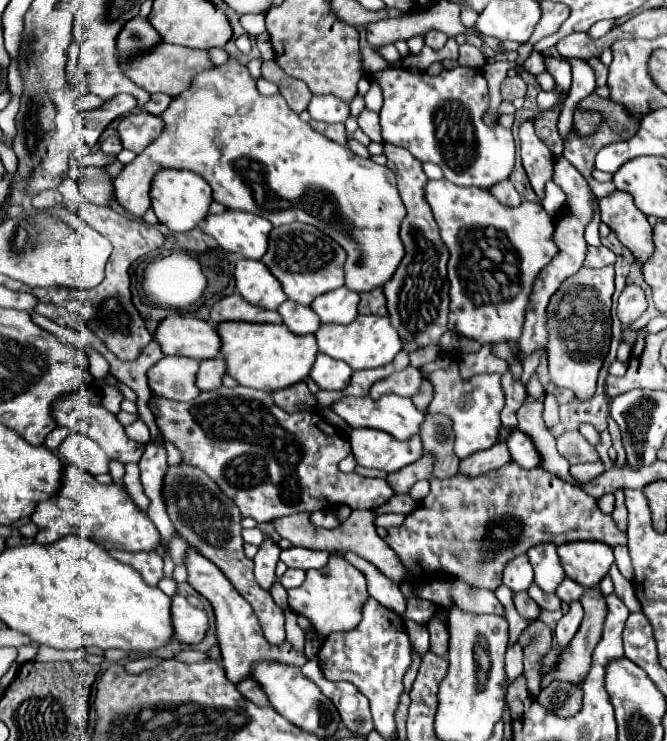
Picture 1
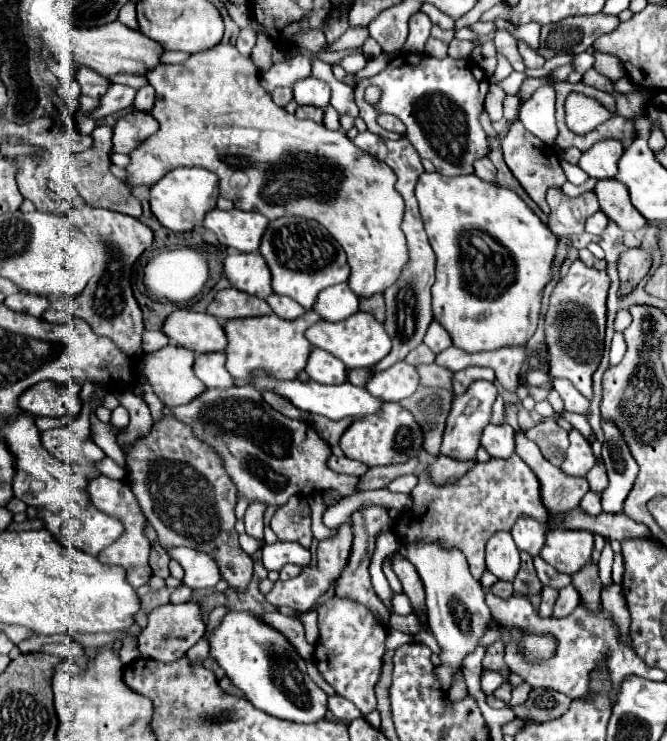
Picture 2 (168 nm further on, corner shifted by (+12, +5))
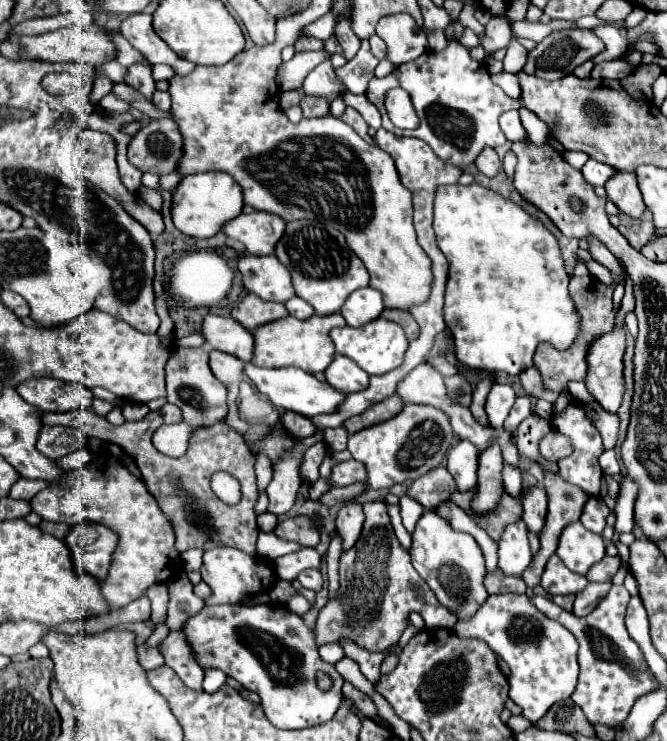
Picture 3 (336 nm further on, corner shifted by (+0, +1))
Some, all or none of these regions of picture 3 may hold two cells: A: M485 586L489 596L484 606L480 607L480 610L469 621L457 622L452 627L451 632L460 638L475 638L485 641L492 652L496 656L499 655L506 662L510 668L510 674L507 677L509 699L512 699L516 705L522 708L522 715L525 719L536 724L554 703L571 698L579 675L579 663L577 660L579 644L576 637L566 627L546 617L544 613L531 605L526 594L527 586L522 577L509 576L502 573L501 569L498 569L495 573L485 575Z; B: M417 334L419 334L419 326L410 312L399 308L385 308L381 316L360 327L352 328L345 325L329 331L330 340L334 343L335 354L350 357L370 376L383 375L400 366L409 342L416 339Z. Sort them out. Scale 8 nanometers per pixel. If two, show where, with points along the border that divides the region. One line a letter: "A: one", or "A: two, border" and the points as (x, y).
A: two, border (525, 594), (502, 593), (489, 595)
B: two, border (380, 316), (395, 322), (403, 331), (408, 342)

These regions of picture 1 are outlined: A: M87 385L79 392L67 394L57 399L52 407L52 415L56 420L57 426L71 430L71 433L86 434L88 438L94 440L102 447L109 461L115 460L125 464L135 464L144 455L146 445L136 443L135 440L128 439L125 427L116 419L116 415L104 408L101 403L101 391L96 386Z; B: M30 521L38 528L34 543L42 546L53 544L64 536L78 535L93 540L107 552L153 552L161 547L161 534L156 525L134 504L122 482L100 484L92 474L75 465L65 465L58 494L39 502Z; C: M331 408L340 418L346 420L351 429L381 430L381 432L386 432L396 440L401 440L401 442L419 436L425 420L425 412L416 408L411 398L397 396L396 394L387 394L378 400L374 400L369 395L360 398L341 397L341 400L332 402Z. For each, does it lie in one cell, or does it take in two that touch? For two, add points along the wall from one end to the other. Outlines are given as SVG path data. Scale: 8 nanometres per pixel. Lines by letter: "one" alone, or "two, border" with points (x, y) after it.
A: one
B: one
C: one

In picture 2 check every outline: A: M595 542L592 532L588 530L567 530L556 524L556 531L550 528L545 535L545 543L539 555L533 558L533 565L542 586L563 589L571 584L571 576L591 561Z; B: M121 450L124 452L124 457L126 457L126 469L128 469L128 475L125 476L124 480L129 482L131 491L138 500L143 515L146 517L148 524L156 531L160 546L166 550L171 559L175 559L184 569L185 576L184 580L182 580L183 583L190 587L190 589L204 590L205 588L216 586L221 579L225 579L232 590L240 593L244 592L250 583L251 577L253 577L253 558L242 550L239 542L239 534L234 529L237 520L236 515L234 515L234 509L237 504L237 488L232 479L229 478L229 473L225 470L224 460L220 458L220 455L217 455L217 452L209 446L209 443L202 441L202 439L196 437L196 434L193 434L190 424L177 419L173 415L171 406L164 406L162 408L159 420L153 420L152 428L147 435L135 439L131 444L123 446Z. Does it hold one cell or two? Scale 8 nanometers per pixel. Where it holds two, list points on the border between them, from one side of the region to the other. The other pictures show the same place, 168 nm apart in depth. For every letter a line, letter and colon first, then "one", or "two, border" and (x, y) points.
A: two, border (539, 553), (549, 564), (561, 572), (571, 575)
B: two, border (166, 551), (177, 546), (187, 546), (203, 550), (215, 561), (221, 578)

